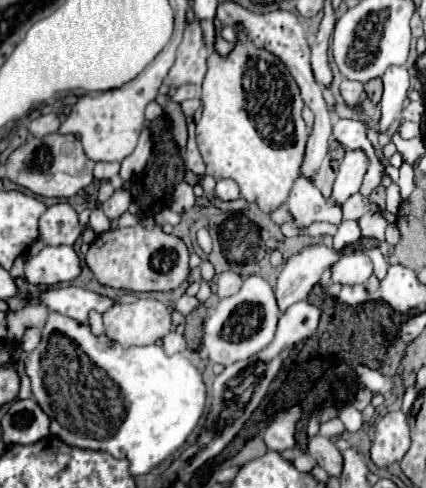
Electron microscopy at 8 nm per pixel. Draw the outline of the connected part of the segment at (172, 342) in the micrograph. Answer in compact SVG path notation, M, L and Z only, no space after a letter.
M172 331L162 339L162 347L166 349L166 353L180 353L186 351L186 341L184 335L180 331Z

